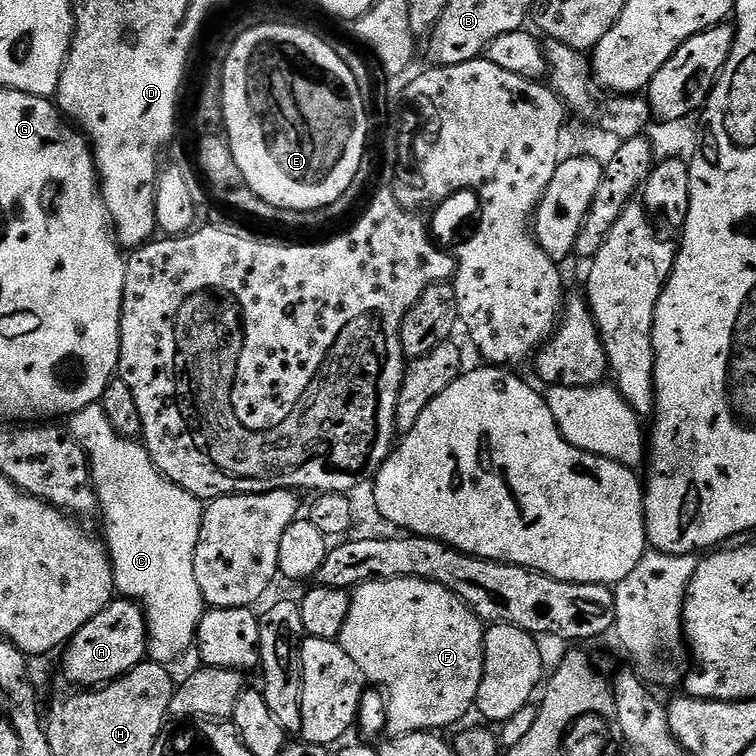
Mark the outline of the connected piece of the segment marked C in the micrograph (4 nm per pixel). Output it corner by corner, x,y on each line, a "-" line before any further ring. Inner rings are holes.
99,403
77,412
71,417
70,424
72,437
84,447
88,456
92,484
96,487
96,502
99,511
104,511
102,536
112,558
117,593
135,600
144,610
144,621
148,623
148,656
157,664
171,665
171,660
179,661
193,647
196,627
206,611
194,578
194,546
198,546
198,530
202,526
205,505
194,494
167,480
154,466
143,443
119,436

